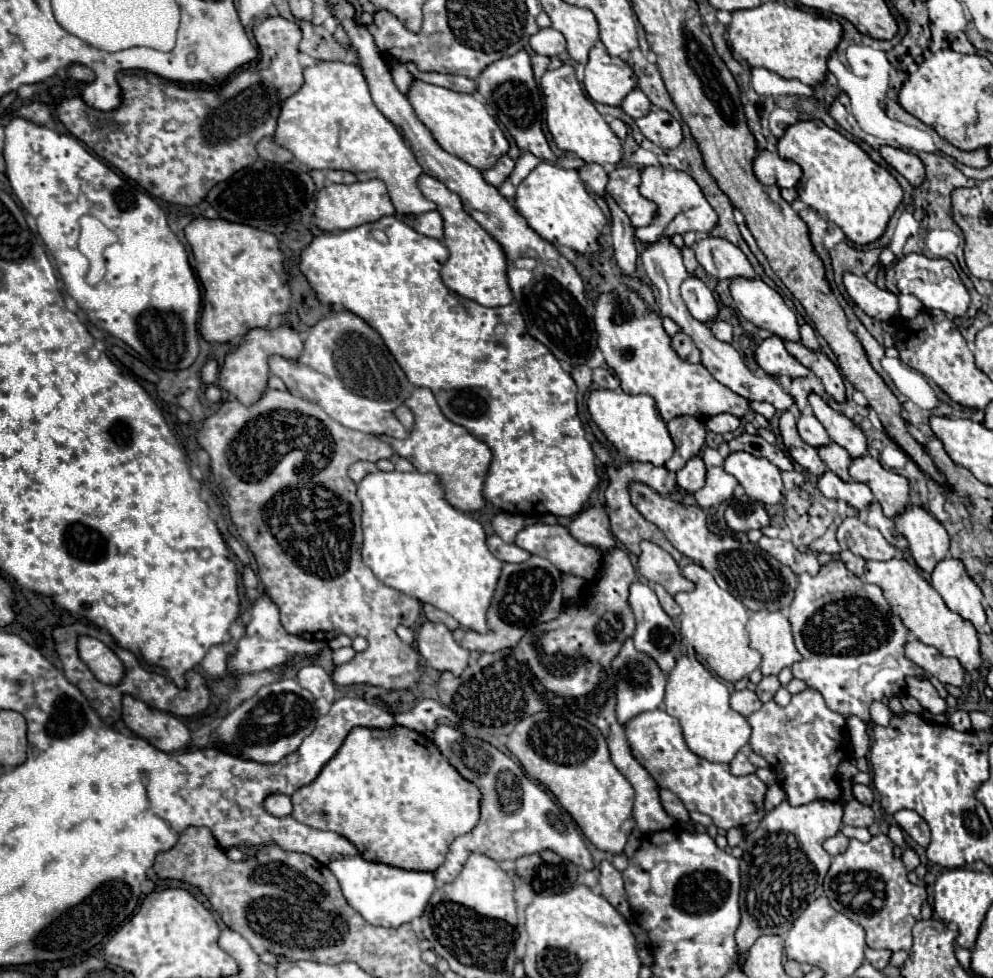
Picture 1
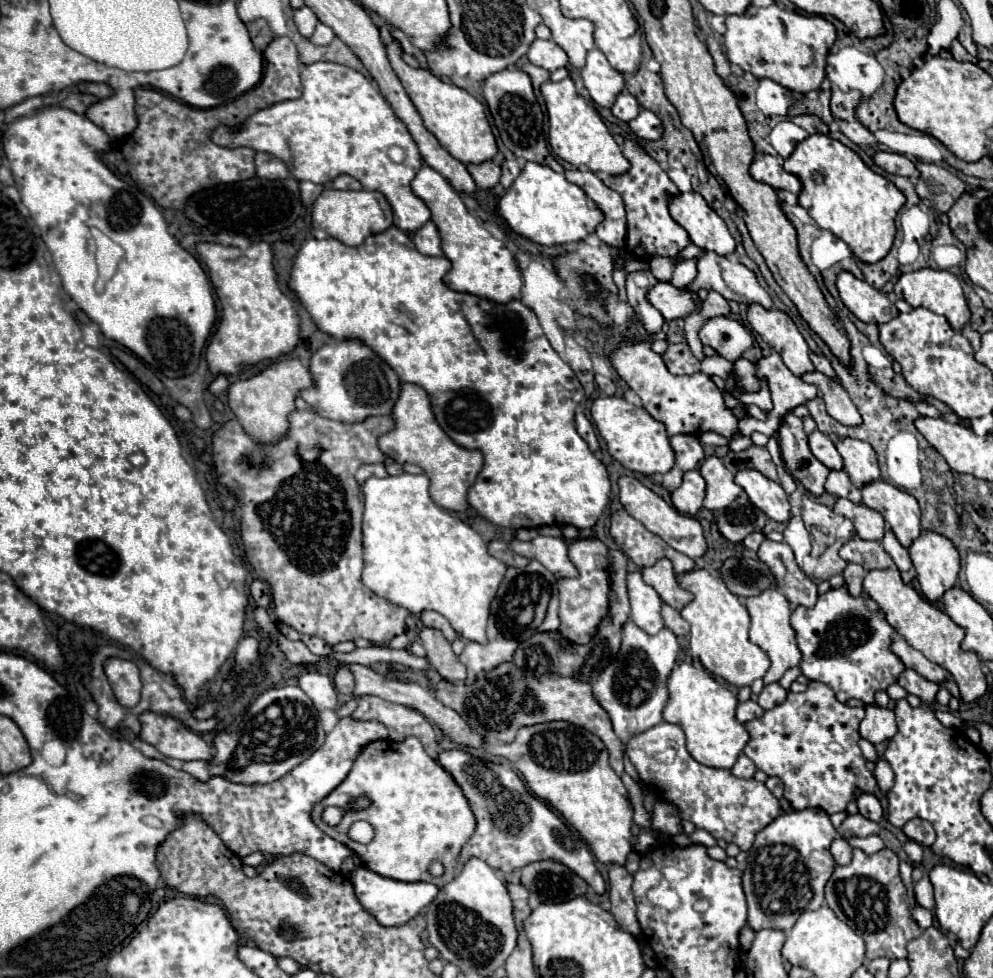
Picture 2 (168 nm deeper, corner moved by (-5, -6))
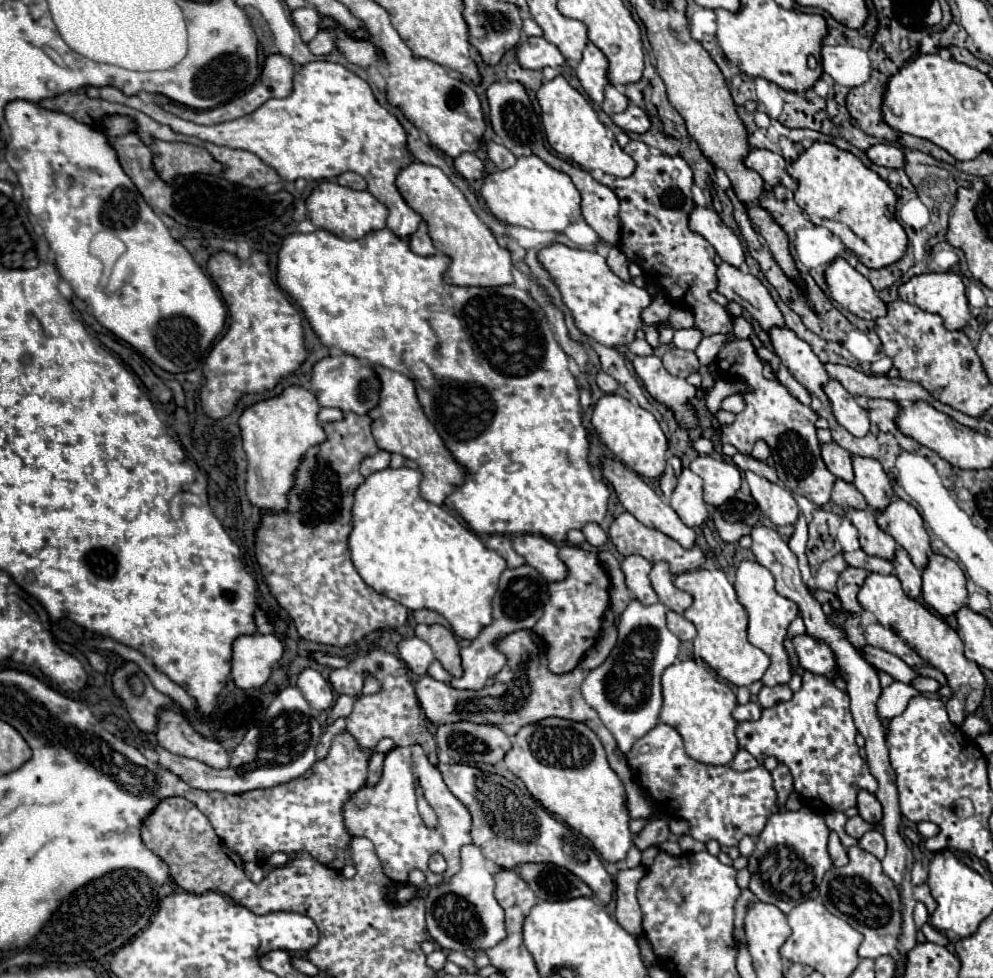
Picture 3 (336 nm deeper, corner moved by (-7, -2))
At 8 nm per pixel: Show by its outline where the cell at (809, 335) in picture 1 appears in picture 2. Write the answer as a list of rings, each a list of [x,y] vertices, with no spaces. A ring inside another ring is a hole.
[[[810,352],[810,360],[812,360],[812,364],[814,364],[814,368],[816,368],[818,372],[822,372],[822,374],[826,374],[826,376],[830,376],[830,378],[836,378],[830,362],[828,362],[824,356],[820,356],[820,354],[816,354],[816,352]]]

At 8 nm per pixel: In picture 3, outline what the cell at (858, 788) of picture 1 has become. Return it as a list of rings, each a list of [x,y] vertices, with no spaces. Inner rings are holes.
[[[866,790],[858,792],[858,812],[870,824],[880,824],[880,820],[882,820],[882,806],[880,806],[880,802],[876,800],[874,794],[870,794]]]

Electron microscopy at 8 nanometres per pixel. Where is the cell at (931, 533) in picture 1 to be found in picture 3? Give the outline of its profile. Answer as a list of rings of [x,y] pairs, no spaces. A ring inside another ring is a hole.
[[[930,554],[930,562],[928,568],[924,568],[922,572],[922,580],[924,602],[942,618],[954,616],[962,606],[968,604],[966,576],[954,560]]]

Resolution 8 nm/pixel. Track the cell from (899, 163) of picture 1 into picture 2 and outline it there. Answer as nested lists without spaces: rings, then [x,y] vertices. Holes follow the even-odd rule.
[[[878,152],[874,156],[874,162],[886,170],[888,174],[896,174],[896,176],[906,176],[906,178],[912,178],[912,180],[918,180],[920,178],[920,172],[918,168],[914,166],[914,162],[902,154],[896,154],[896,152]]]

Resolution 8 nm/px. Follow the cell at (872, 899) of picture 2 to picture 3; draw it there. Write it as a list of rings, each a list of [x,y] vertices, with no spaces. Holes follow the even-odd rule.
[[[860,846],[848,848],[848,864],[842,868],[832,866],[822,884],[820,884],[820,898],[828,912],[848,922],[854,930],[858,930],[864,940],[858,948],[860,958],[872,958],[878,956],[892,956],[896,962],[900,960],[900,952],[896,948],[900,932],[902,932],[902,916],[900,916],[900,896],[894,888],[892,880],[882,872],[880,860],[862,850]]]

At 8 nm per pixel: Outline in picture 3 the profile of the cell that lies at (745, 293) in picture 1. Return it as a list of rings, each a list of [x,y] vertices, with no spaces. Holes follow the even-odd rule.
[[[772,328],[770,340],[790,374],[810,392],[810,396],[820,398],[822,406],[828,406],[828,396],[824,394],[822,386],[830,380],[830,376],[826,374],[824,364],[818,360],[812,348],[786,328]]]

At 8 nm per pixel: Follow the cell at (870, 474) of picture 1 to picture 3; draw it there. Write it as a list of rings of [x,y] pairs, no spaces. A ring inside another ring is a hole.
[[[894,500],[882,514],[876,516],[876,522],[908,552],[916,568],[926,568],[930,556],[930,538],[924,528],[922,516],[912,504]]]

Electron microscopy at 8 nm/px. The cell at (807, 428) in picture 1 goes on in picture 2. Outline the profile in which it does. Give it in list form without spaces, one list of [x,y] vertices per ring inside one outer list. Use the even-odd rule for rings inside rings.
[[[814,430],[810,436],[808,436],[808,444],[810,444],[810,450],[812,454],[822,462],[826,464],[828,468],[834,468],[834,470],[840,470],[842,468],[842,458],[834,446],[834,442],[830,440],[828,434],[820,432],[820,430]]]

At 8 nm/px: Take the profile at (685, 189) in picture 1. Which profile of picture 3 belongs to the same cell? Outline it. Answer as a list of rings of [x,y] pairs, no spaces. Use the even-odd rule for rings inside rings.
[[[696,208],[690,214],[690,230],[706,238],[718,252],[718,256],[734,268],[744,264],[744,248],[738,236],[720,220],[710,208]]]

